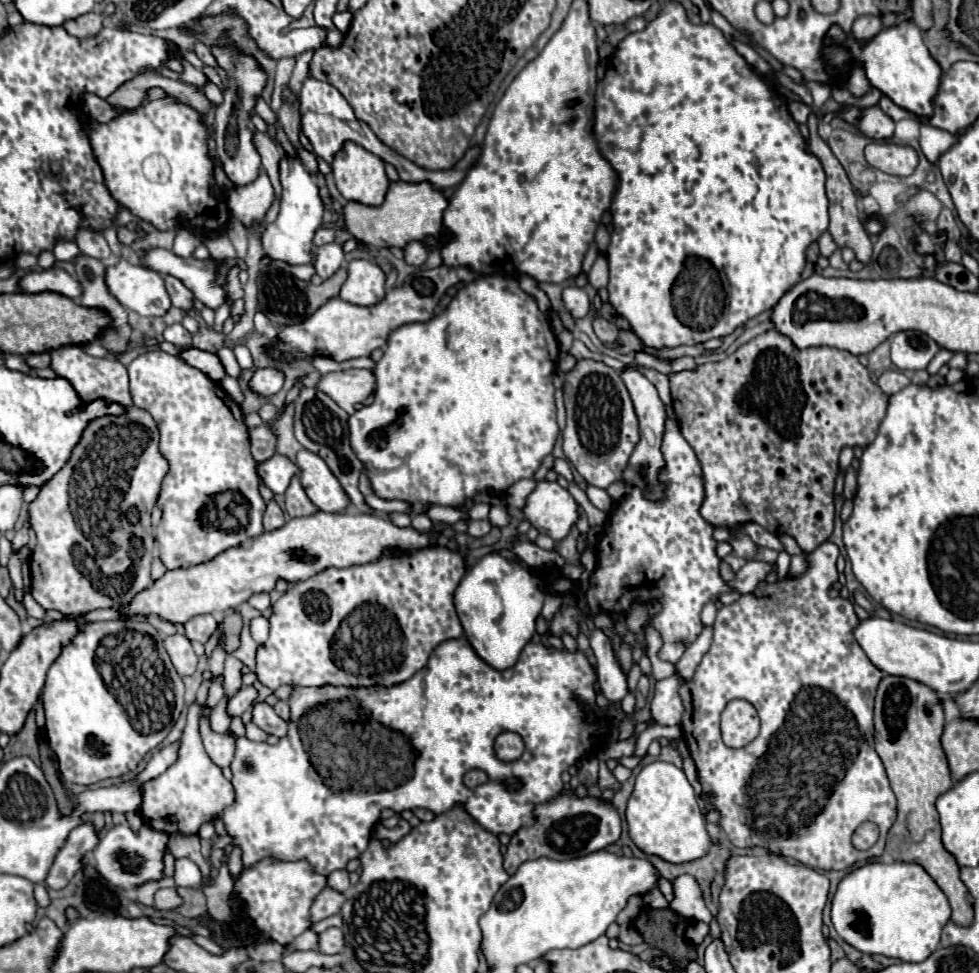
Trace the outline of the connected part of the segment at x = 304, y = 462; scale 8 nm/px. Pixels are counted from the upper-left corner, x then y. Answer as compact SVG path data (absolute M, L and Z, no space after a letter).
M301 450L295 456L295 462L299 464L299 478L301 484L311 498L311 502L323 510L323 512L345 512L351 504L347 492L339 484L339 480L333 476L329 466L323 458L309 450Z

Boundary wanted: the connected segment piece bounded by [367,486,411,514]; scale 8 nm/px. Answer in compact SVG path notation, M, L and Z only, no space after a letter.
M369 486L369 498L367 502L371 504L371 508L379 510L379 512L403 512L403 514L411 514L411 504L405 500L383 500L377 498Z

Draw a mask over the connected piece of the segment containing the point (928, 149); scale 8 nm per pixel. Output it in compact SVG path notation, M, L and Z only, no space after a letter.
M921 124L921 138L919 138L919 146L921 152L925 154L925 158L935 164L939 160L941 154L945 154L953 144L957 142L955 134L943 132L931 124Z

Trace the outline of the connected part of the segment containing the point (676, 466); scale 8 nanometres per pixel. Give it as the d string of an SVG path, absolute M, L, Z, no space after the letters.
M667 418L665 422L661 452L665 466L659 470L659 482L665 486L665 496L651 502L643 496L641 488L633 488L631 494L617 504L613 520L607 521L604 535L595 546L597 568L589 576L585 602L589 616L601 612L613 616L615 634L621 642L629 648L641 644L643 650L647 650L645 628L641 628L639 634L633 634L625 624L625 614L633 602L659 602L661 610L647 626L653 626L661 634L663 646L659 658L677 664L685 648L703 630L699 618L703 606L733 588L719 574L721 558L717 556L717 540L713 538L715 526L699 514L705 498L701 464L693 448L681 436L675 418Z

